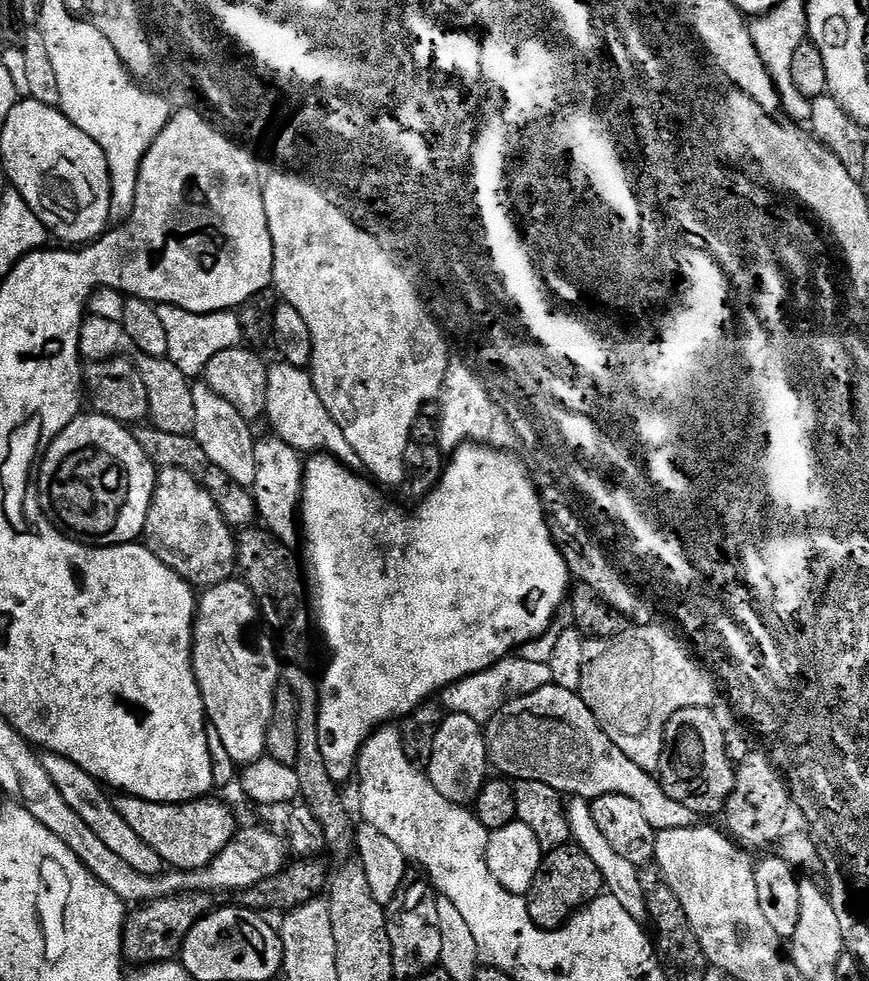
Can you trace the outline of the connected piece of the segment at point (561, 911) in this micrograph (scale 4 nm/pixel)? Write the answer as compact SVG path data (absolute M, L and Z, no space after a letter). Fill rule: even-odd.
M569 842L560 848L551 849L540 861L540 869L526 897L528 913L540 928L560 928L581 908L588 907L592 901L599 898L604 891L604 879L598 866L594 866L590 859L590 854L583 852L574 842Z

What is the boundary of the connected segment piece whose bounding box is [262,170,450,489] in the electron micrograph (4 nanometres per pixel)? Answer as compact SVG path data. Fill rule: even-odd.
M276 170L269 180L267 177L263 181L262 187L266 206L266 222L270 226L270 238L274 250L272 284L279 299L283 303L294 306L294 310L298 310L298 314L302 314L306 326L310 326L310 338L312 339L310 371L314 390L318 390L318 398L322 398L322 406L326 406L326 410L330 410L330 418L334 418L334 422L338 422L338 426L342 426L342 434L346 434L346 442L350 442L350 446L358 454L363 471L377 485L383 486L385 489L396 488L410 476L406 466L406 446L413 443L412 427L414 422L423 412L424 407L433 403L444 391L444 380L448 377L450 367L450 359L448 360L449 337L446 335L445 329L438 323L437 317L426 313L425 308L420 308L412 285L408 283L403 272L391 264L391 260L384 256L376 244L366 241L364 233L357 233L356 228L352 228L352 225L348 224L347 220L340 216L340 213L332 211L332 208L329 208L319 193L313 192L305 184L300 184L300 181L290 180L289 172L283 170Z

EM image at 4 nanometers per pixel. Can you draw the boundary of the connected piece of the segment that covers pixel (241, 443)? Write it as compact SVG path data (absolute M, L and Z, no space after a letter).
M200 382L192 389L192 397L194 398L194 439L200 443L200 448L206 454L206 458L214 466L218 466L218 470L222 470L234 482L250 486L254 482L254 446L256 440L250 429L249 421L242 418L242 414L238 414L238 410L234 410L234 406L230 406L230 402L226 402L226 398L222 398L218 394L214 394L214 390L210 390L207 384Z

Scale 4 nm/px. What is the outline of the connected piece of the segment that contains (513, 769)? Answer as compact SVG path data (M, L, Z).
M555 682L547 684L542 690L534 690L534 694L513 696L501 704L499 712L486 725L486 739L491 767L495 771L497 768L500 771L497 773L501 777L511 778L513 781L546 782L546 786L554 786L554 790L565 797L579 798L589 802L602 798L603 795L625 795L626 798L632 798L642 806L647 821L657 833L690 828L697 823L696 813L688 810L682 802L676 802L653 773L635 765L610 740L579 692L566 690Z

